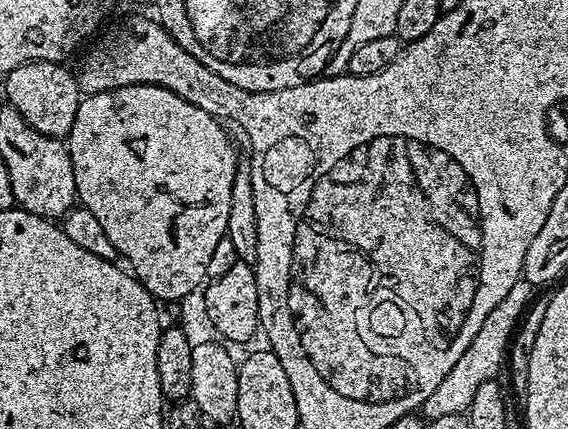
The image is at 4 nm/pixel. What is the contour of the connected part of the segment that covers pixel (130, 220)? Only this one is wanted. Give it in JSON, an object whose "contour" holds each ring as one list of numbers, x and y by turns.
{"contour":[[152,84,114,88,101,94,84,95,79,101,77,118,73,122,69,137,78,203,87,208,89,214,96,216,97,222,101,222,101,227,105,229,109,242,113,242,116,253,127,259,126,267,130,269,136,280,140,280,145,286,145,290,150,296,155,297,156,301,180,302,191,290,204,286,208,279,209,258,212,256,217,242,221,242,221,238,227,235,229,194,233,194,235,169,240,167,241,160,235,153,234,142,227,137,226,130,219,123,221,120,216,113,201,110,201,106,193,106,193,102,185,102,185,98]]}

